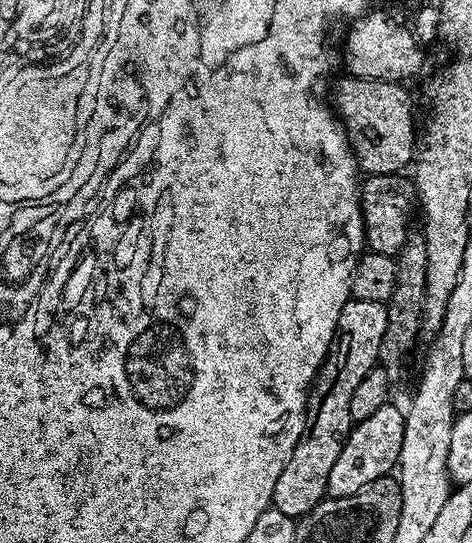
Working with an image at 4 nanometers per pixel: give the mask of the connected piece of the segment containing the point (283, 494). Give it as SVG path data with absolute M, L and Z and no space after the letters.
M351 297L340 309L340 321L332 337L330 352L326 354L326 360L311 386L306 401L306 424L300 441L296 441L296 449L292 449L288 465L284 465L280 477L276 477L273 510L297 521L327 498L328 473L332 473L332 464L336 457L340 457L340 449L344 449L344 441L350 436L352 392L360 381L364 381L364 377L368 377L373 367L379 366L379 334L379 300L364 301Z

